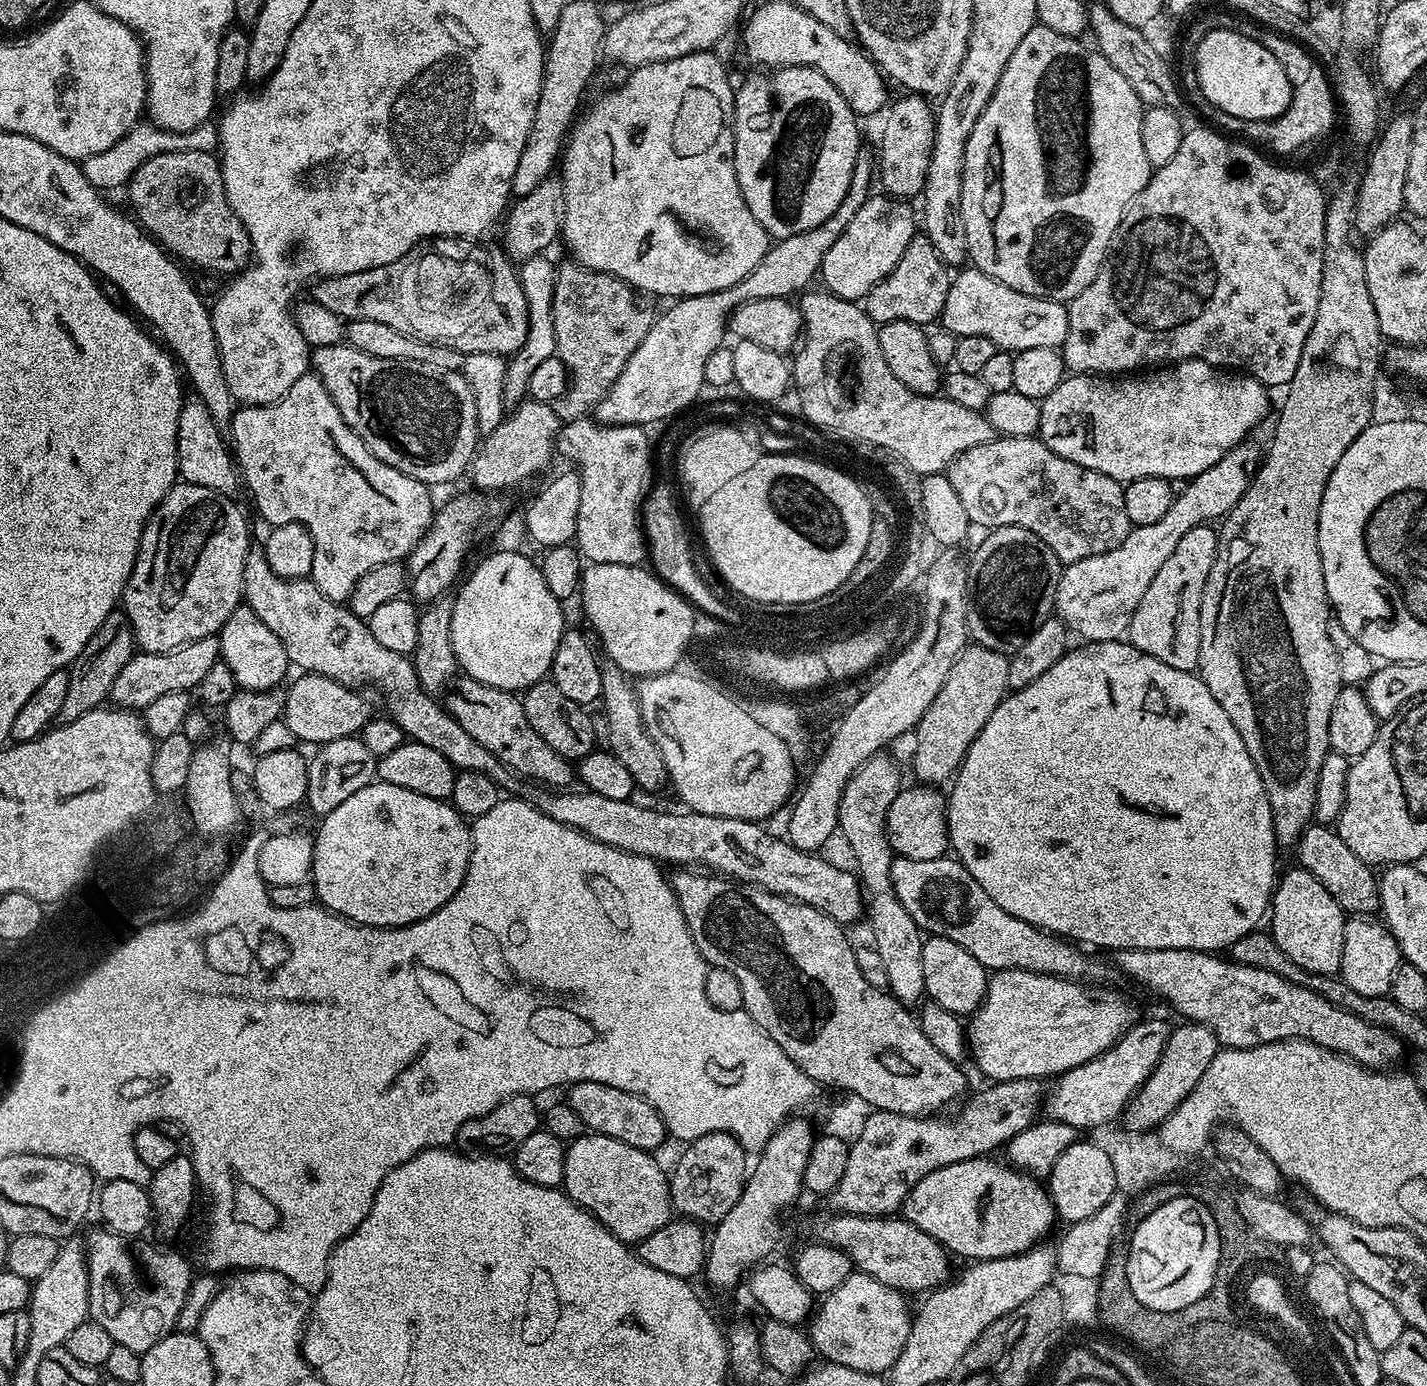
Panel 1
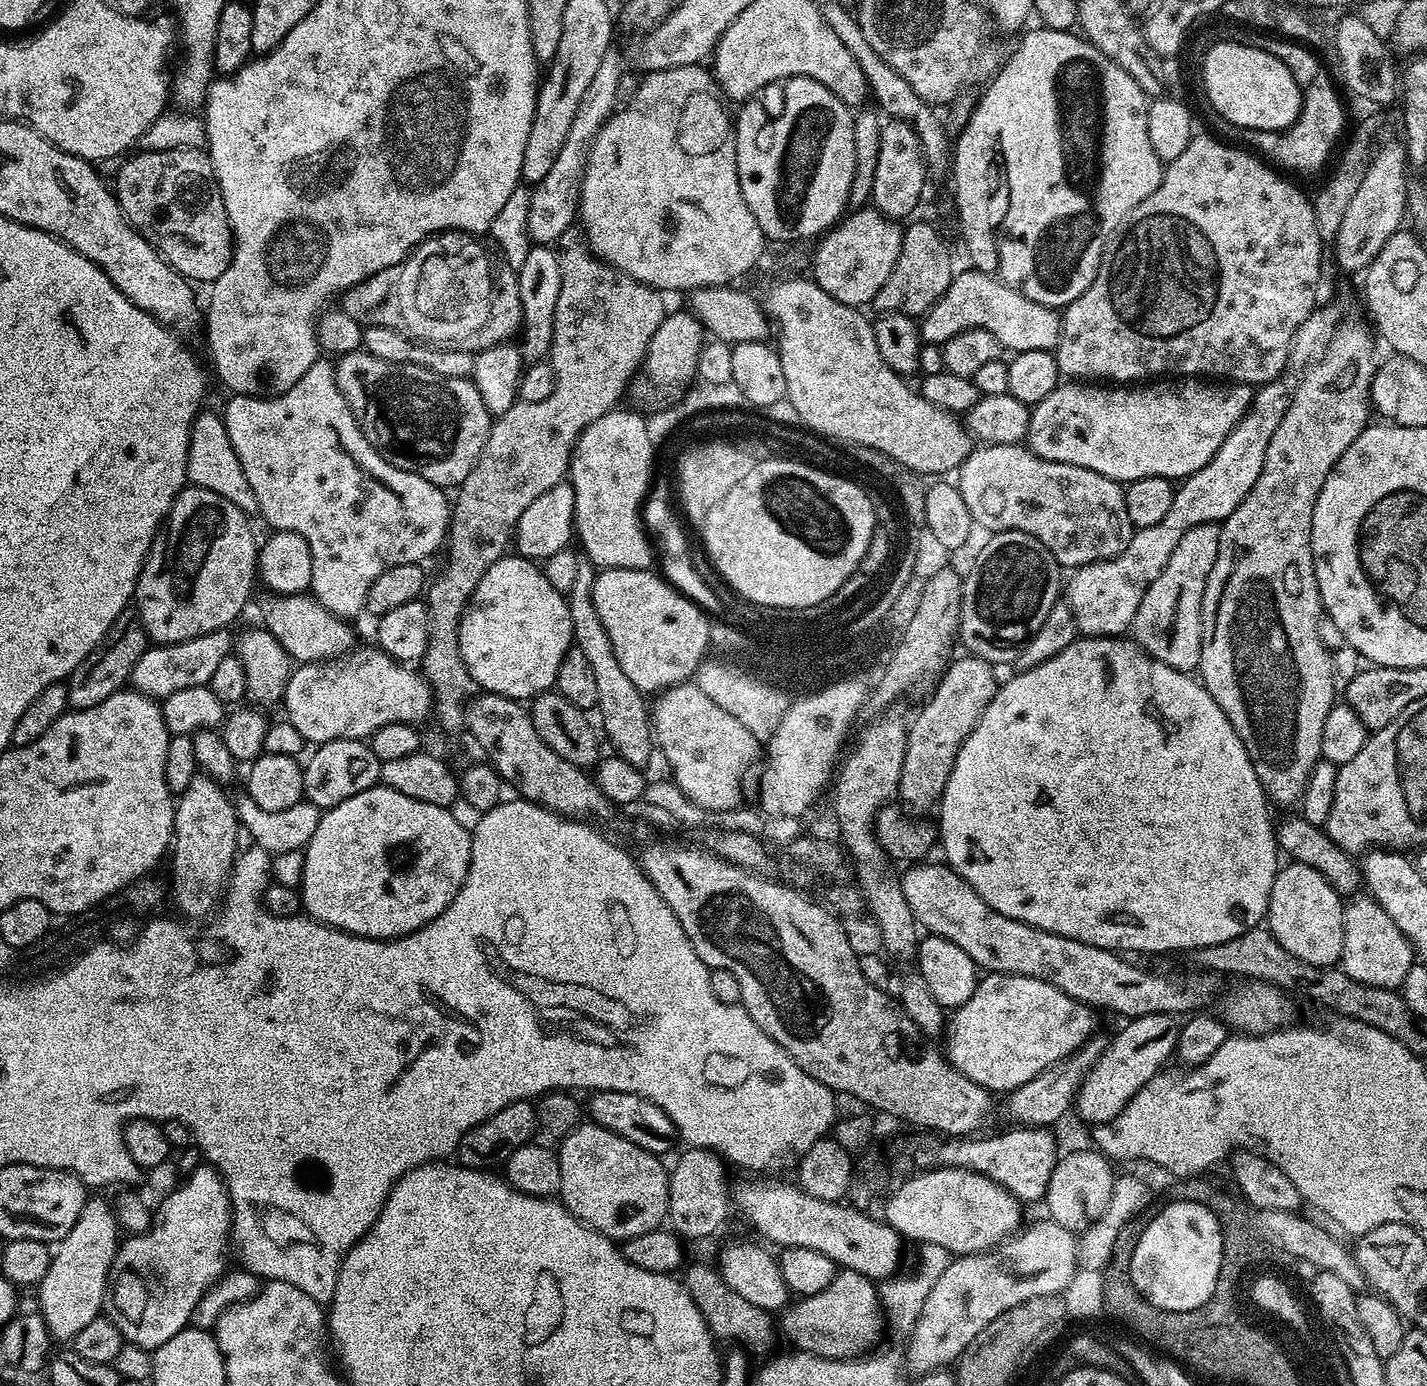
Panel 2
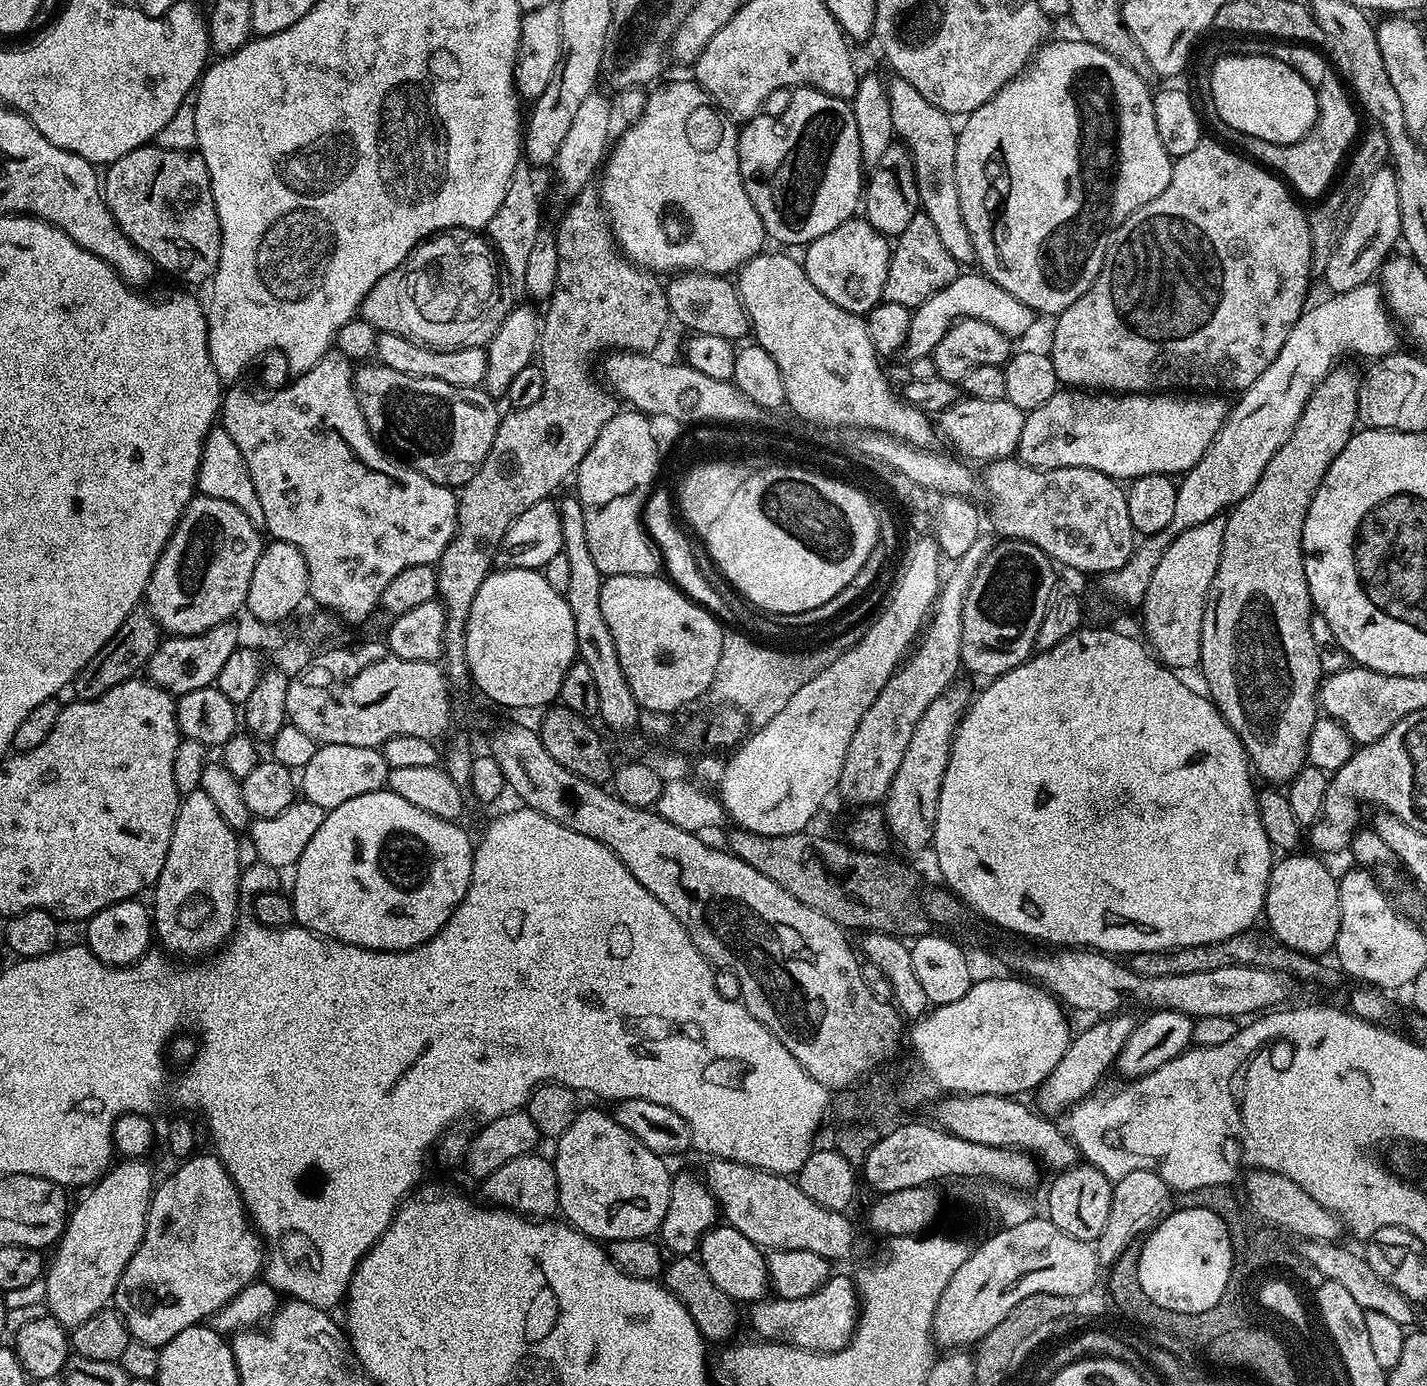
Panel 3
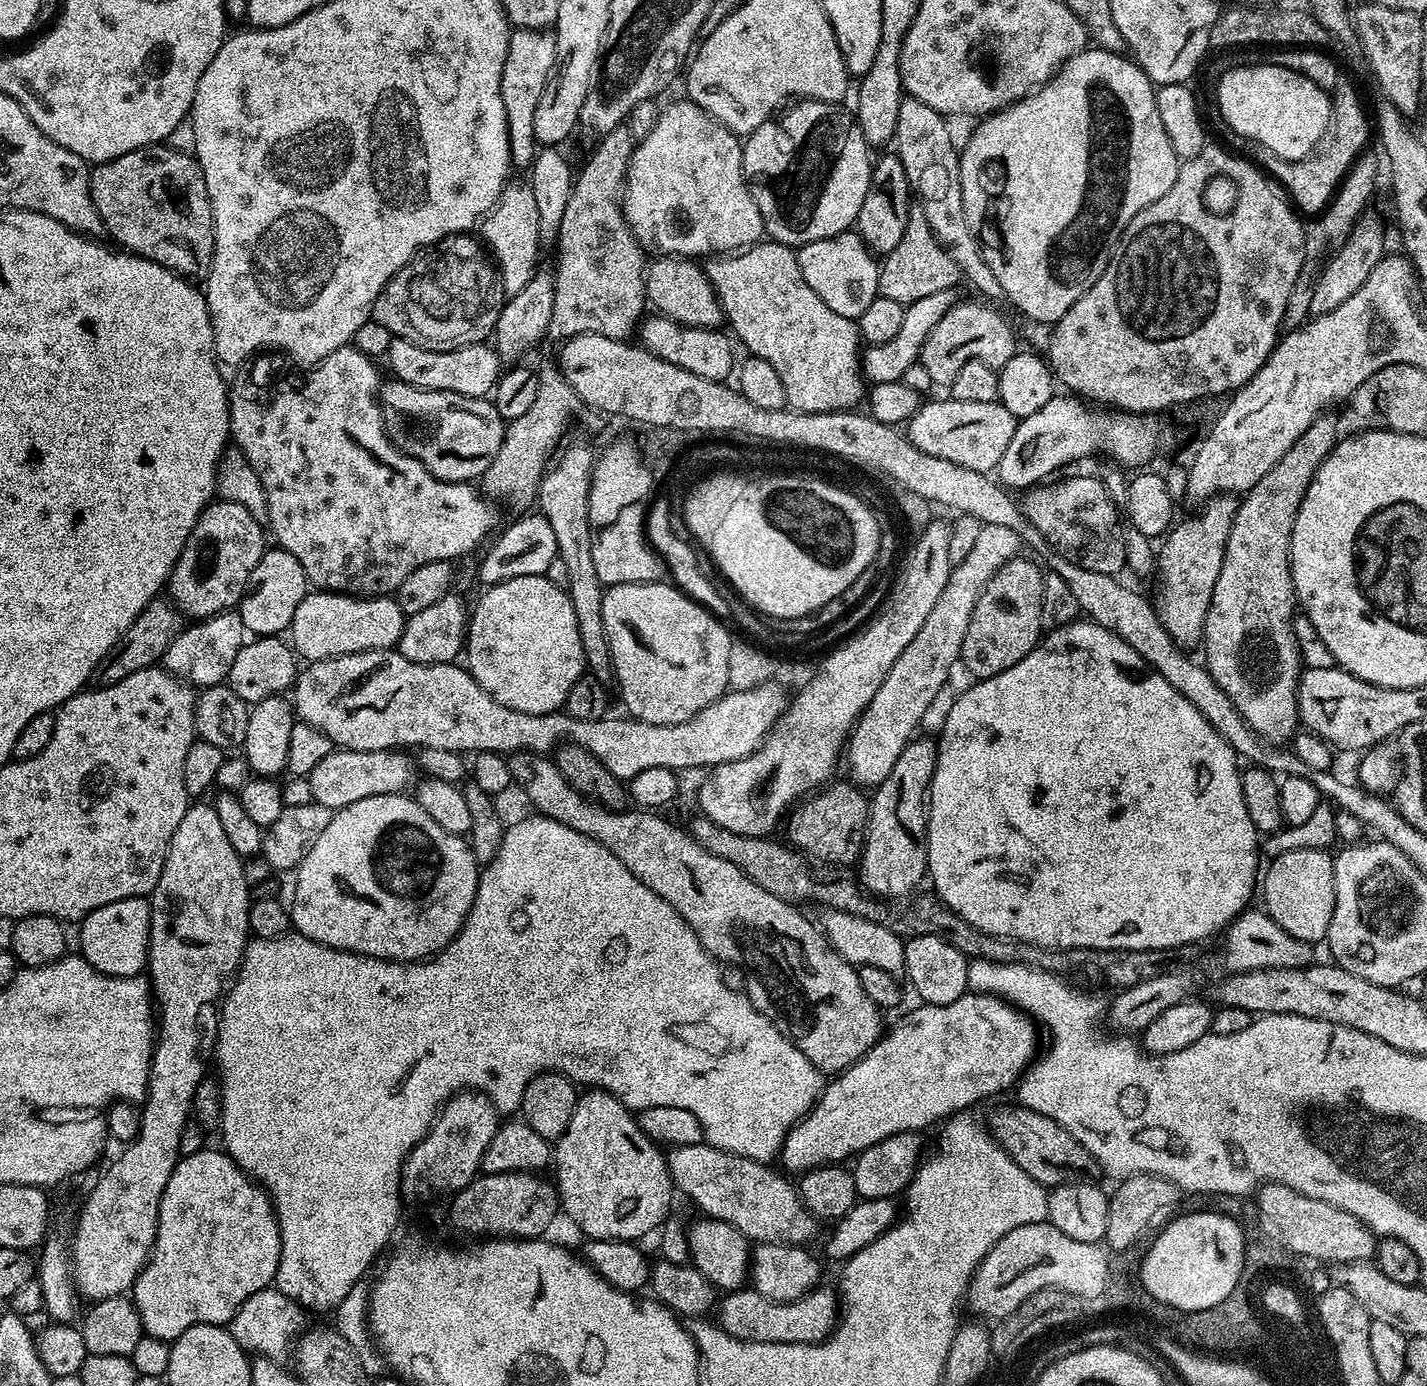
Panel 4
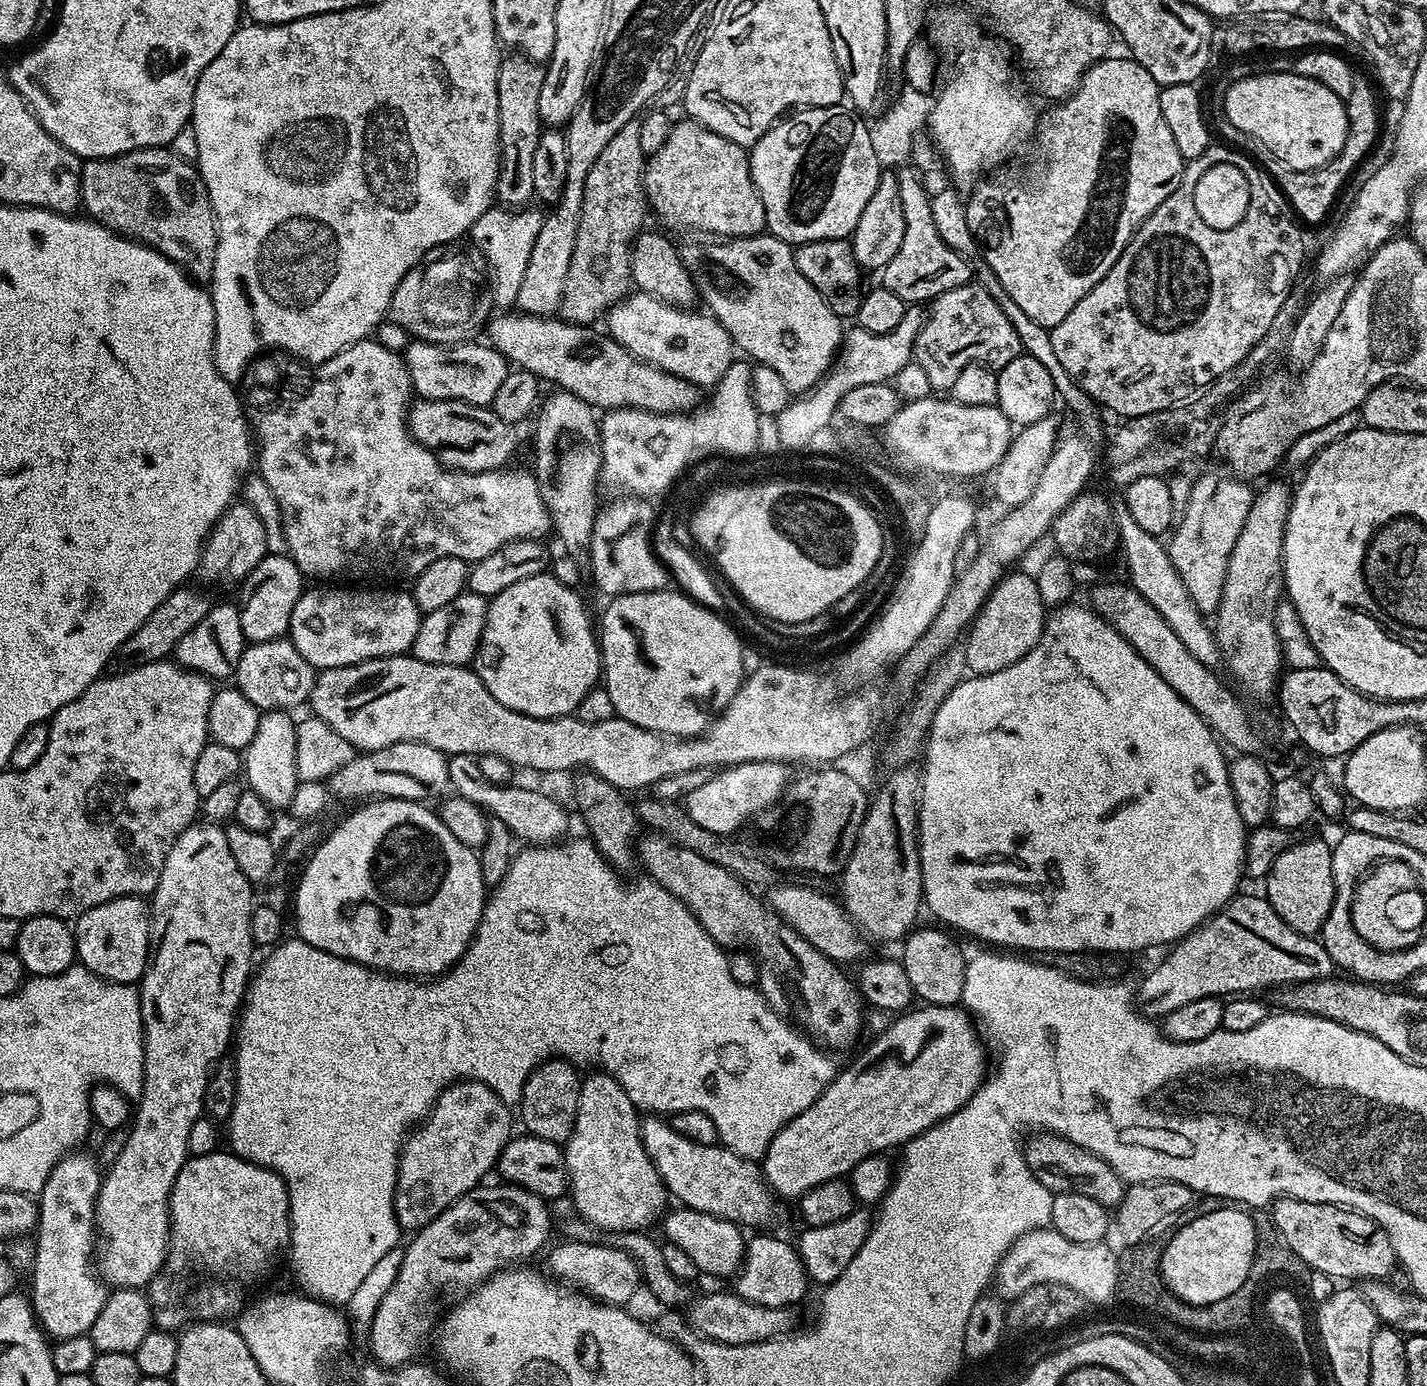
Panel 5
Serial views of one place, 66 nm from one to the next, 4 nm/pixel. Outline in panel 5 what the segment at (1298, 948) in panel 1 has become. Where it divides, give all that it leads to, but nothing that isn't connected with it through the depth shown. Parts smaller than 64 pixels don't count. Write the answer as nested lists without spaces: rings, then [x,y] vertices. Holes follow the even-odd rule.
[[[1304,840],[1293,843],[1274,862],[1266,877],[1268,892],[1266,898],[1270,906],[1298,934],[1315,937],[1323,928],[1326,918],[1336,900],[1336,879],[1332,865],[1333,845],[1324,840]]]

